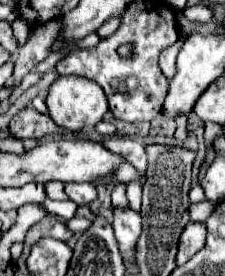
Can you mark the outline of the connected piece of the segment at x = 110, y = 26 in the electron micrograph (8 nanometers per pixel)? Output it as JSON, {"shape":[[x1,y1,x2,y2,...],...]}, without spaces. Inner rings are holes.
{"shape":[[118,16,118,18,108,18,108,20,98,28,100,38,108,38,110,34,114,34,114,32,118,30,118,26,120,26,120,16]]}

